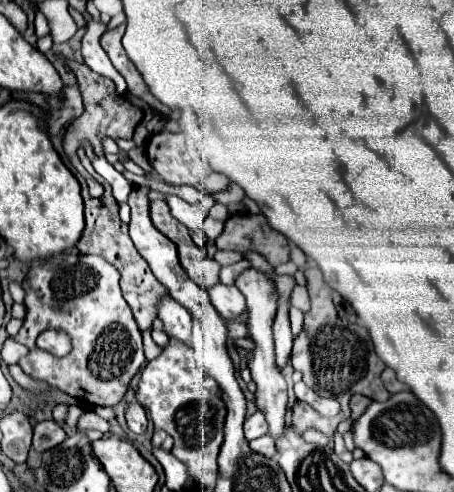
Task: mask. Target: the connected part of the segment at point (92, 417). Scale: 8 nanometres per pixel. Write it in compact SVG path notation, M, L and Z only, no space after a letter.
M85 411L79 421L77 421L77 429L97 429L97 431L103 431L107 433L109 431L109 423L105 419L101 419L95 411Z

